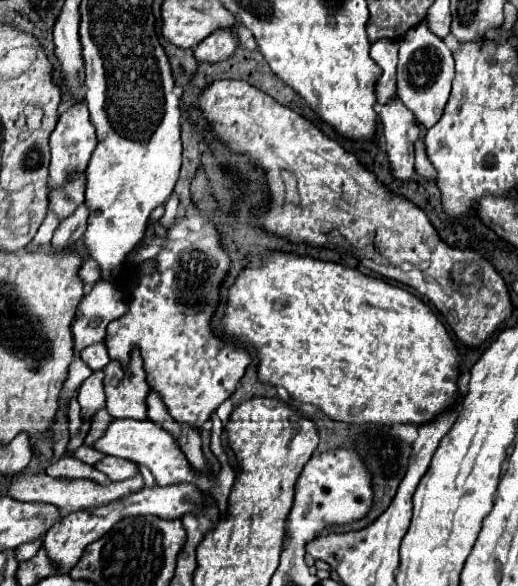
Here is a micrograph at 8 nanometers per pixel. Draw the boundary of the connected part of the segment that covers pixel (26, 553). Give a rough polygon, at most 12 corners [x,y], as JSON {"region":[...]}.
{"region":[[42,538],[36,542],[22,544],[16,548],[18,564],[32,560],[36,556]]}

